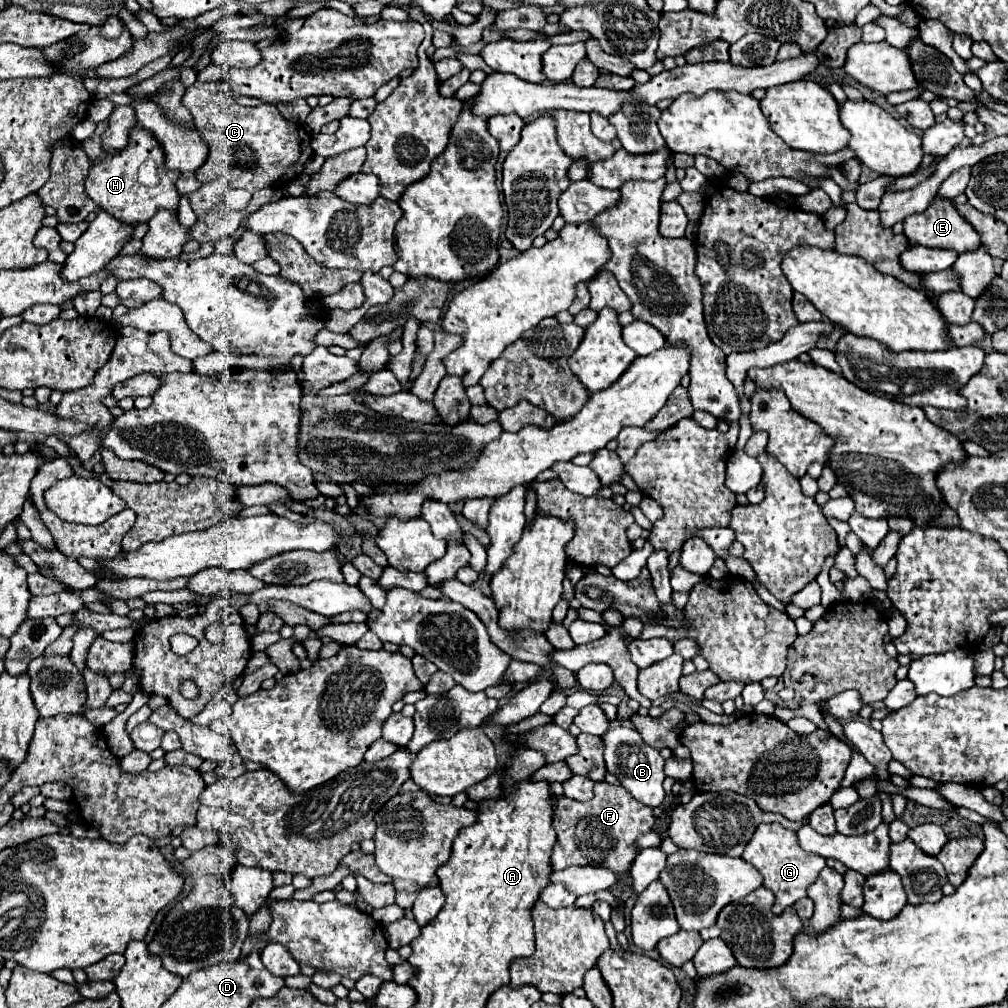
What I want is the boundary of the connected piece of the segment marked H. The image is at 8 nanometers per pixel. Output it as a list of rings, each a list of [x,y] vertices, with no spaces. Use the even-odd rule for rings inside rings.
[[[135,126],[135,130],[129,132],[129,142],[121,150],[121,154],[107,154],[103,160],[99,160],[91,166],[89,176],[85,180],[85,190],[105,212],[109,212],[111,216],[115,216],[117,220],[121,220],[125,224],[135,226],[135,224],[141,224],[141,222],[149,222],[149,218],[159,208],[177,210],[177,204],[179,204],[179,194],[177,194],[177,188],[175,188],[177,178],[179,178],[179,172],[165,168],[165,152],[159,146],[159,140],[149,130]],[[147,158],[155,160],[155,164],[159,166],[161,184],[157,184],[155,188],[147,188],[147,186],[137,182],[139,166]]]

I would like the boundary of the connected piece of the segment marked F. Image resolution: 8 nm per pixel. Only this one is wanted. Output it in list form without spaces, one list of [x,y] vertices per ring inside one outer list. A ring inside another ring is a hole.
[[[597,782],[595,796],[589,802],[575,802],[565,796],[557,796],[557,810],[553,820],[557,830],[557,844],[551,856],[553,870],[565,870],[573,864],[609,866],[619,878],[623,878],[639,854],[635,846],[637,838],[649,832],[653,824],[653,808],[643,806],[629,794],[629,790],[609,782]]]

